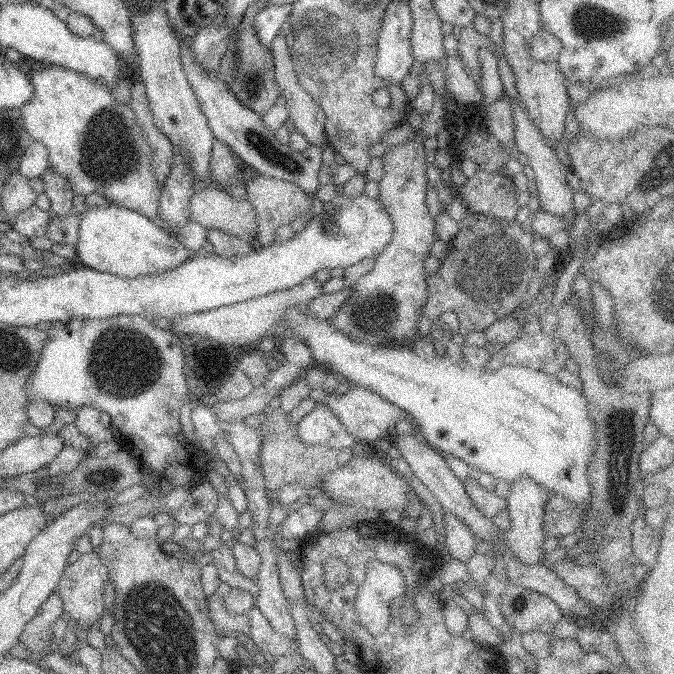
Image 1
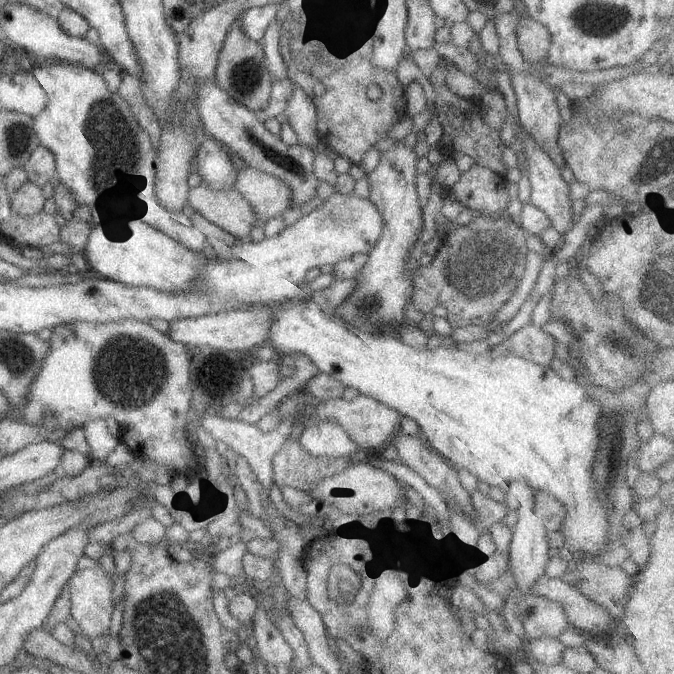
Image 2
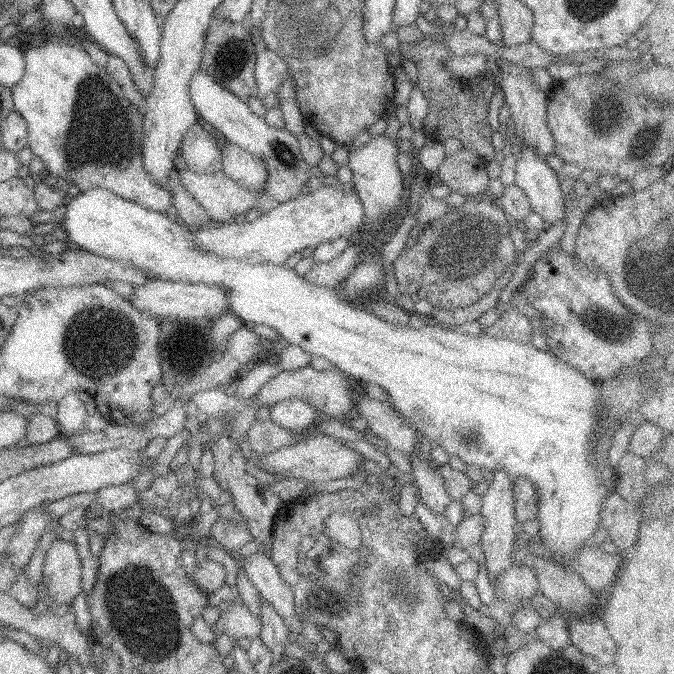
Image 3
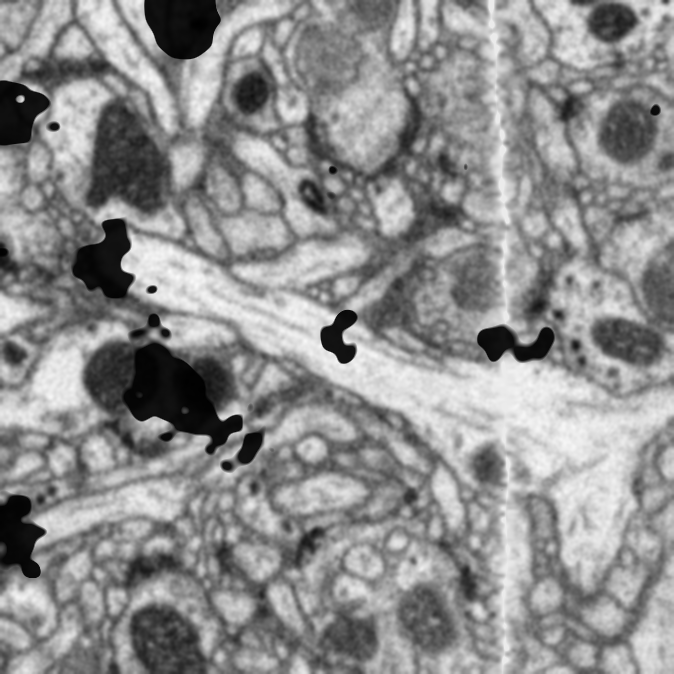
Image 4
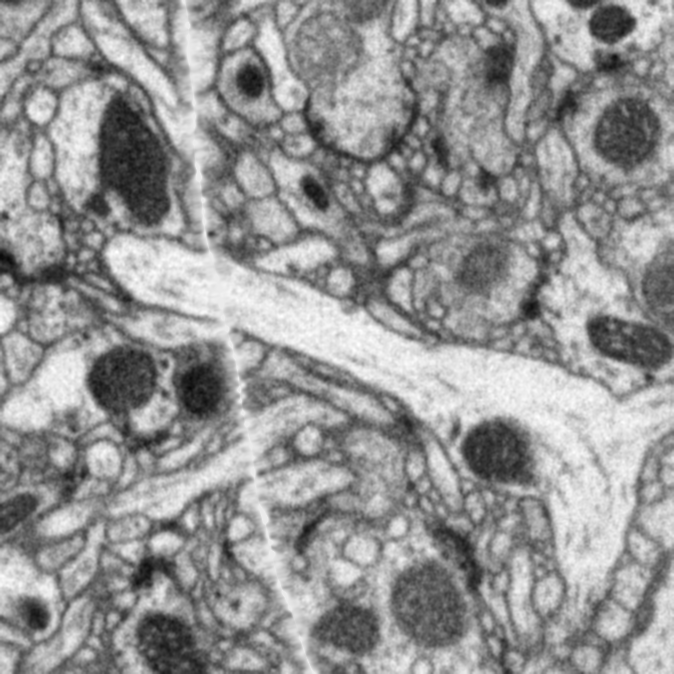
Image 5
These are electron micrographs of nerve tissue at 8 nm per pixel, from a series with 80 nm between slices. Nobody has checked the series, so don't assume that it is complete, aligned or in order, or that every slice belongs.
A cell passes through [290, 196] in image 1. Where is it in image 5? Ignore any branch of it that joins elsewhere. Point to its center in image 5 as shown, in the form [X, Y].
[252, 177]

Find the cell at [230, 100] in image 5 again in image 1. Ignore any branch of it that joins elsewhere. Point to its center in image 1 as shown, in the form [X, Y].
[253, 85]

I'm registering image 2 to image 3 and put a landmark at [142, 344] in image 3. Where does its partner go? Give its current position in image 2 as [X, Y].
[171, 376]

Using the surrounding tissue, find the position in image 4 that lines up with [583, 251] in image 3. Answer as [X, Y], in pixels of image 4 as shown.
[605, 268]

